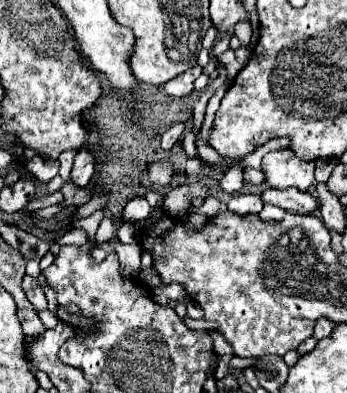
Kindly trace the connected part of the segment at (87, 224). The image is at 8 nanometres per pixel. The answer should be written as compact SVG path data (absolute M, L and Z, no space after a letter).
M102 209L97 210L92 215L75 220L71 222L71 226L74 228L82 228L86 231L89 239L94 240L98 226L100 225L102 219L105 218L105 213Z

